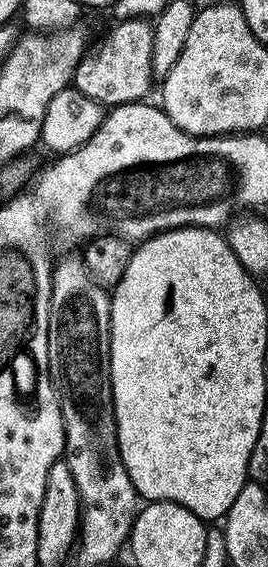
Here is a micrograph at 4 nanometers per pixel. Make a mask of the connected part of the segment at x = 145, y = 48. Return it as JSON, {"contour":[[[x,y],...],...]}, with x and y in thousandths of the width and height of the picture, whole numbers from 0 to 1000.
{"contour":[[[549,34],[444,37],[358,76],[328,85],[280,122],[272,153],[302,168],[332,168],[388,189],[481,185],[537,176],[549,153],[571,146],[563,104],[571,90],[567,39]]]}

